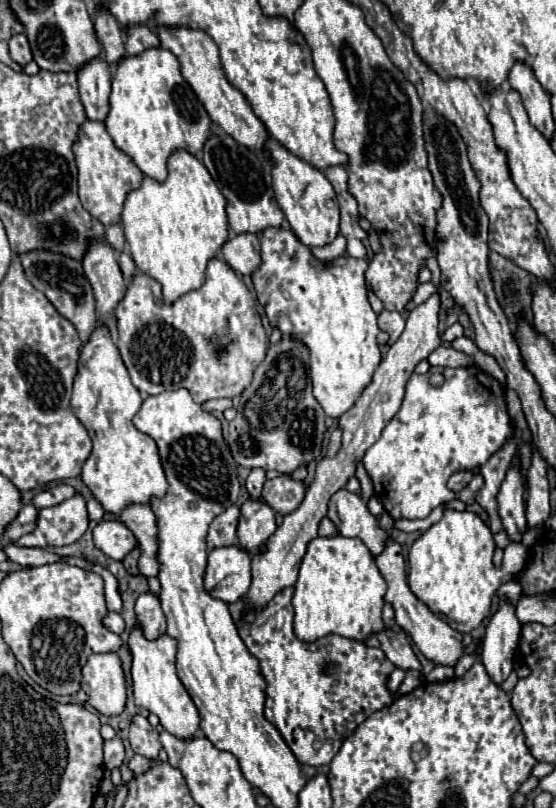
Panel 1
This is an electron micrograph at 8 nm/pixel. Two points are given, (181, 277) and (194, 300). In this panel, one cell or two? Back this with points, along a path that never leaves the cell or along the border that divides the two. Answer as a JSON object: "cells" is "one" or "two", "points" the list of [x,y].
{"cells":"two","points":[[154,279],[161,283],[165,301],[171,304],[179,299],[179,297],[185,295],[185,293],[201,287],[205,282],[206,264]]}

